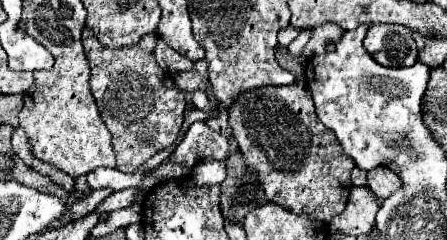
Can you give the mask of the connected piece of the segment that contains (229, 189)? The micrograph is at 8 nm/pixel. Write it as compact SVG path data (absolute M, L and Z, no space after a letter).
M240 151L228 155L226 165L228 165L228 177L220 185L222 191L220 209L224 219L242 223L242 219L250 211L254 211L254 207L266 203L266 195L262 183L258 181L258 175L244 163Z

